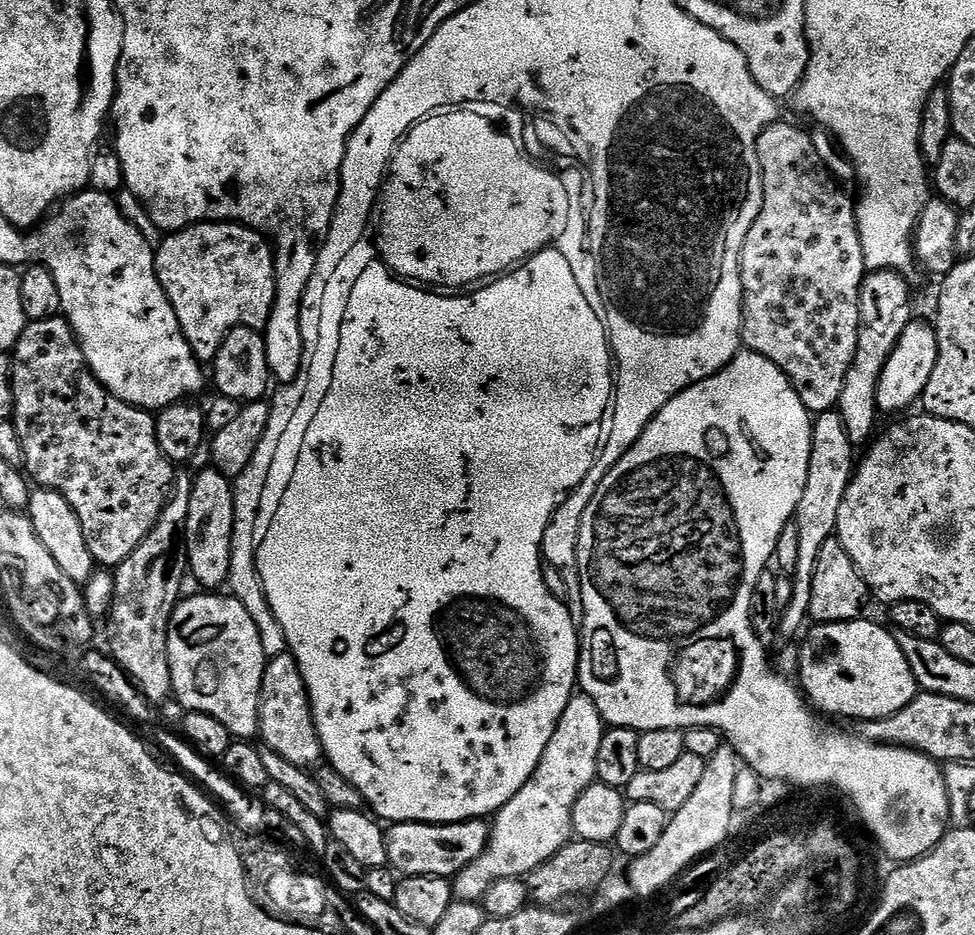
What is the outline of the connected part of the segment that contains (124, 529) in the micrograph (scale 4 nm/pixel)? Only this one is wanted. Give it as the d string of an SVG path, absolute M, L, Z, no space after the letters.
M63 315L51 316L45 320L29 323L24 333L18 338L16 347L11 353L11 358L12 389L14 390L14 410L12 411L11 421L15 424L18 430L18 438L22 442L23 467L26 469L31 483L40 488L48 488L52 492L62 493L66 498L66 502L70 502L70 506L82 526L86 546L90 546L90 554L96 559L97 565L108 570L119 568L122 562L126 562L126 558L130 558L130 554L134 554L134 550L138 550L142 538L146 538L146 534L150 534L150 530L154 530L154 526L164 509L164 503L172 494L172 485L176 483L177 469L172 461L162 454L162 446L158 446L155 415L145 412L143 408L136 408L133 404L122 402L122 398L118 398L104 389L102 382L98 382L96 375L89 370L88 363L84 360L84 355L80 349L80 344L76 340L76 331L73 330L71 323L64 319Z

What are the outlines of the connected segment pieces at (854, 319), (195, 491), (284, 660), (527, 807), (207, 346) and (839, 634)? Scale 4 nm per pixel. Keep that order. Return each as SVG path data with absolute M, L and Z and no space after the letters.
M772 124L758 138L762 178L762 206L740 251L740 277L744 295L743 347L762 354L794 386L798 398L813 414L831 412L842 398L843 382L858 350L860 288L866 269L862 238L858 234L856 204L838 187L822 162L811 135L792 124Z
M205 466L200 473L197 471L192 481L184 545L188 551L188 572L191 579L193 576L204 590L220 590L228 582L235 518L233 489L233 481L211 466Z
M289 651L271 657L264 665L258 736L264 739L263 747L274 750L274 754L282 754L286 762L294 762L299 768L315 769L325 759L324 747L312 717L308 687L298 662Z
M572 695L566 702L566 710L562 710L562 718L558 718L554 738L546 745L542 762L538 762L526 786L495 813L484 852L454 878L455 899L483 901L494 882L502 878L526 878L574 839L572 807L591 784L597 783L598 750L605 731L604 719L591 698Z
M205 222L165 235L156 253L156 273L174 314L182 326L190 350L201 362L215 361L222 342L235 328L263 330L268 325L272 307L276 304L276 257L265 237L253 228L235 222Z
M861 618L841 624L816 624L813 632L803 637L798 684L813 709L821 708L832 716L849 716L855 722L863 722L893 716L898 714L898 710L910 706L918 694L918 685L906 654L902 654L895 635L885 628L872 620Z

